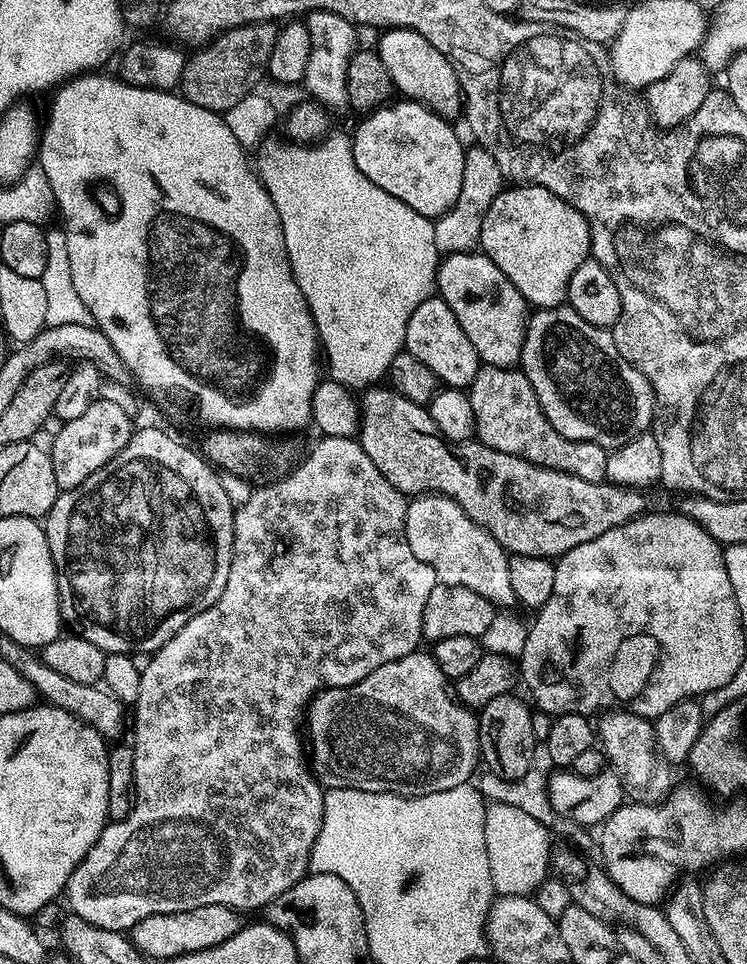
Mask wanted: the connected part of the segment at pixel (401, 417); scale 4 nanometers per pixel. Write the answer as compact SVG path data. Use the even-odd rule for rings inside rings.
M372 386L361 396L358 400L358 439L370 462L382 470L386 482L390 482L405 496L425 493L448 496L509 554L559 558L574 550L574 546L582 546L582 542L590 542L598 538L598 534L614 530L614 526L638 520L649 511L648 500L644 497L647 495L639 488L623 488L620 484L607 482L586 482L569 472L543 468L514 454L502 454L502 450L487 448L475 438L462 442L447 440L442 430L434 426L434 418L430 418L425 405L410 402L410 398L405 396L397 396L391 387Z

